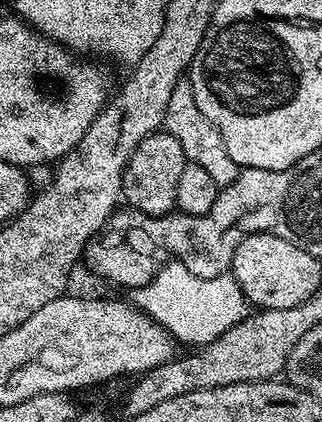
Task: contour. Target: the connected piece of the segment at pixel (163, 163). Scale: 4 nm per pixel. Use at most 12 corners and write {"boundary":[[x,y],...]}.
{"boundary":[[157,129],[134,149],[122,199],[167,215],[185,165],[182,145]]}

